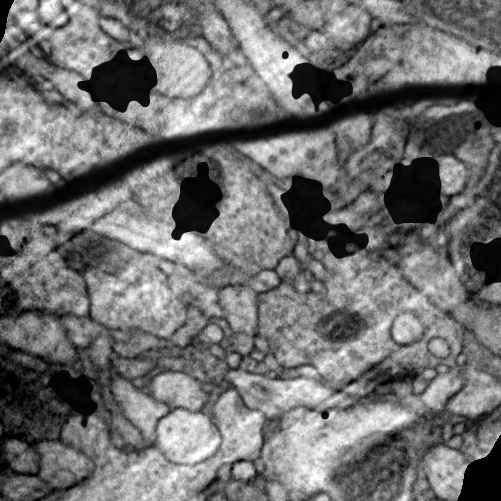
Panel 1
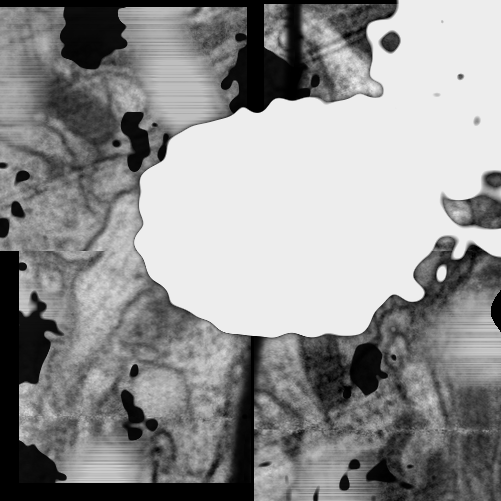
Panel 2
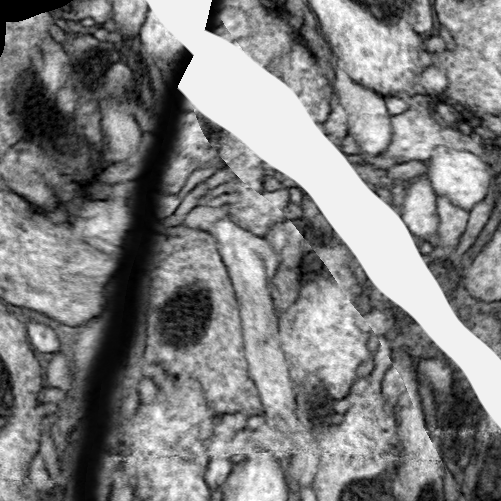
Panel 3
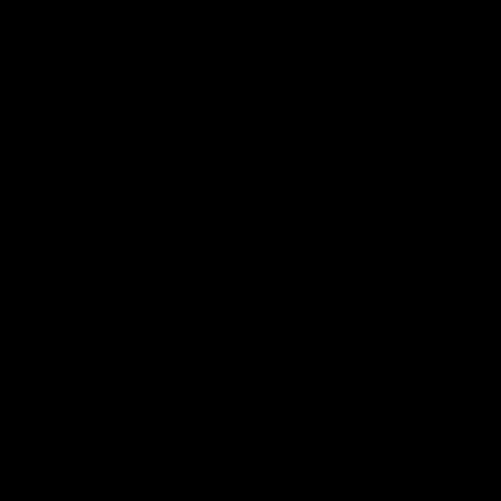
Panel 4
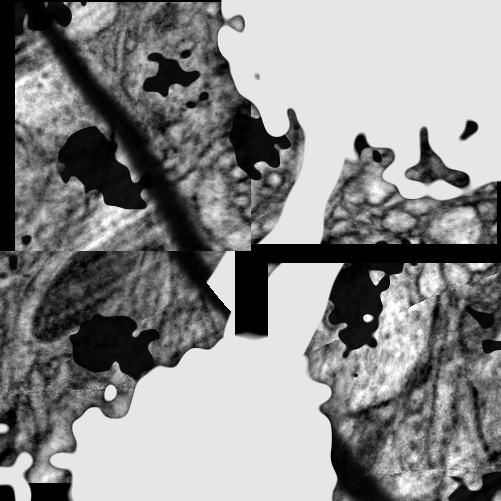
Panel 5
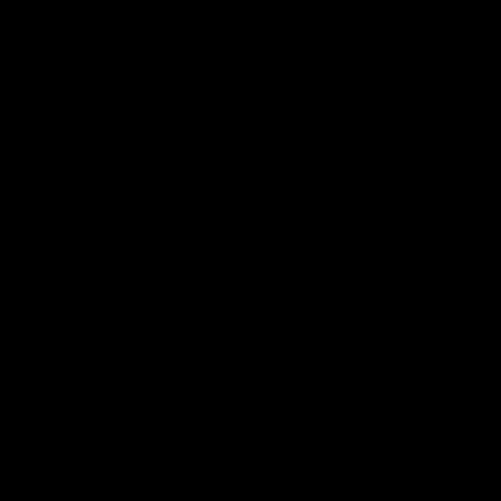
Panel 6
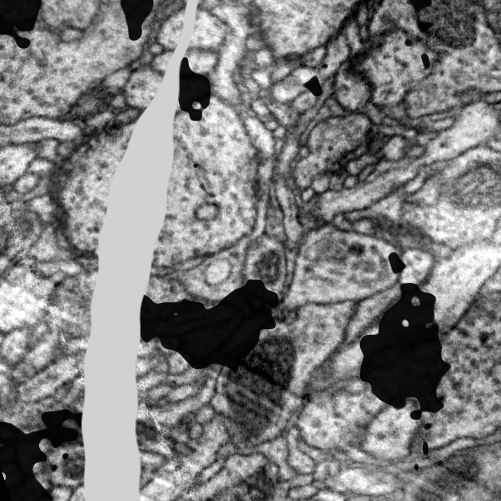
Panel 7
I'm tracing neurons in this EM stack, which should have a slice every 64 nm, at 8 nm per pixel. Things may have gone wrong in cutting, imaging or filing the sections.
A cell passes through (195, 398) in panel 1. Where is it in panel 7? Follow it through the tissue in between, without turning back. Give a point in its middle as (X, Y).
(146, 90)

